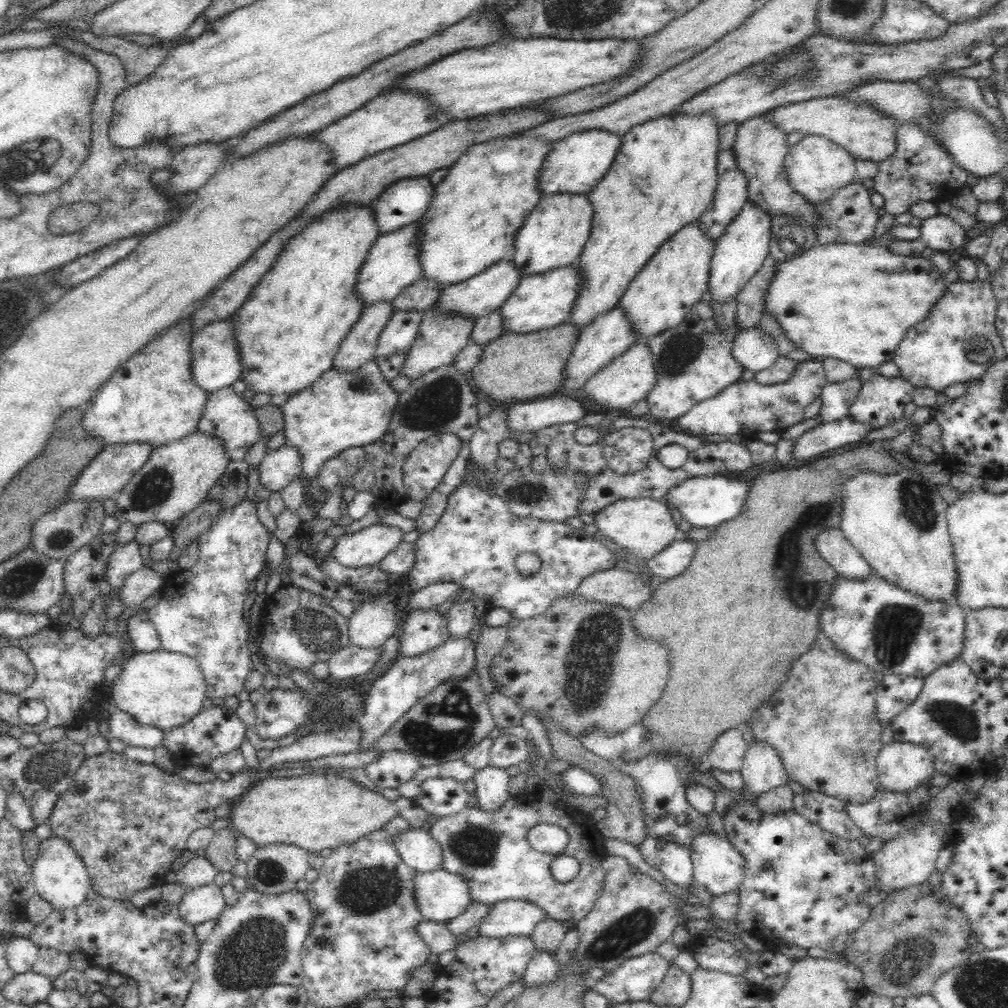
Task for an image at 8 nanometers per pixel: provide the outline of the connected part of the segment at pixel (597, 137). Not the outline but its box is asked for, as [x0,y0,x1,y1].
[536,129,620,196]

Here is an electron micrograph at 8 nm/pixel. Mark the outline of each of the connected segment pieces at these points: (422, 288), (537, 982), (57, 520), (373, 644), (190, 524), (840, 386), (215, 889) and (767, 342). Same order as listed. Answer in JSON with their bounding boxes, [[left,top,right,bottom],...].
[[392,279,443,314],[522,952,562,988],[29,501,105,561],[349,596,394,649],[169,500,223,561],[816,377,862,424],[178,883,225,927],[730,326,779,373]]

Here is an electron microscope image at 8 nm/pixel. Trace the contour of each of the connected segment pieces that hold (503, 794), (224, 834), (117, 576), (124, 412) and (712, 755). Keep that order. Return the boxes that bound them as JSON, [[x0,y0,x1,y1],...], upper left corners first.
[[473,766,512,812],[204,827,238,872],[104,540,143,589],[82,319,209,447],[707,728,749,772]]

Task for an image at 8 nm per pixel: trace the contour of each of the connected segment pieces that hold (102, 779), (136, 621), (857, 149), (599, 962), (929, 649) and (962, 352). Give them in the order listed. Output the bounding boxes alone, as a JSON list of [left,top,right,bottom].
[[46,722,361,901],[126,609,161,652],[764,97,896,163],[573,855,712,973],[818,571,965,677],[892,278,1007,392]]

